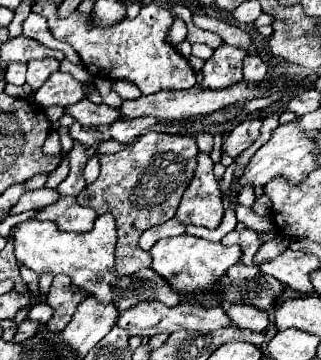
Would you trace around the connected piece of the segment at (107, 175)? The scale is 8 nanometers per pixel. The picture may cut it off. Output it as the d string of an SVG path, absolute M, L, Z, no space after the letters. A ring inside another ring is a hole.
M149 130L143 136L139 136L133 144L129 144L125 150L99 156L99 178L89 188L85 188L85 194L77 196L77 202L81 206L97 210L99 214L113 214L119 238L115 260L117 276L133 276L141 268L151 266L151 254L137 248L139 236L147 228L163 224L175 216L177 204L197 168L197 152L199 150L193 136L171 136ZM133 252L137 252L137 258L133 258Z

